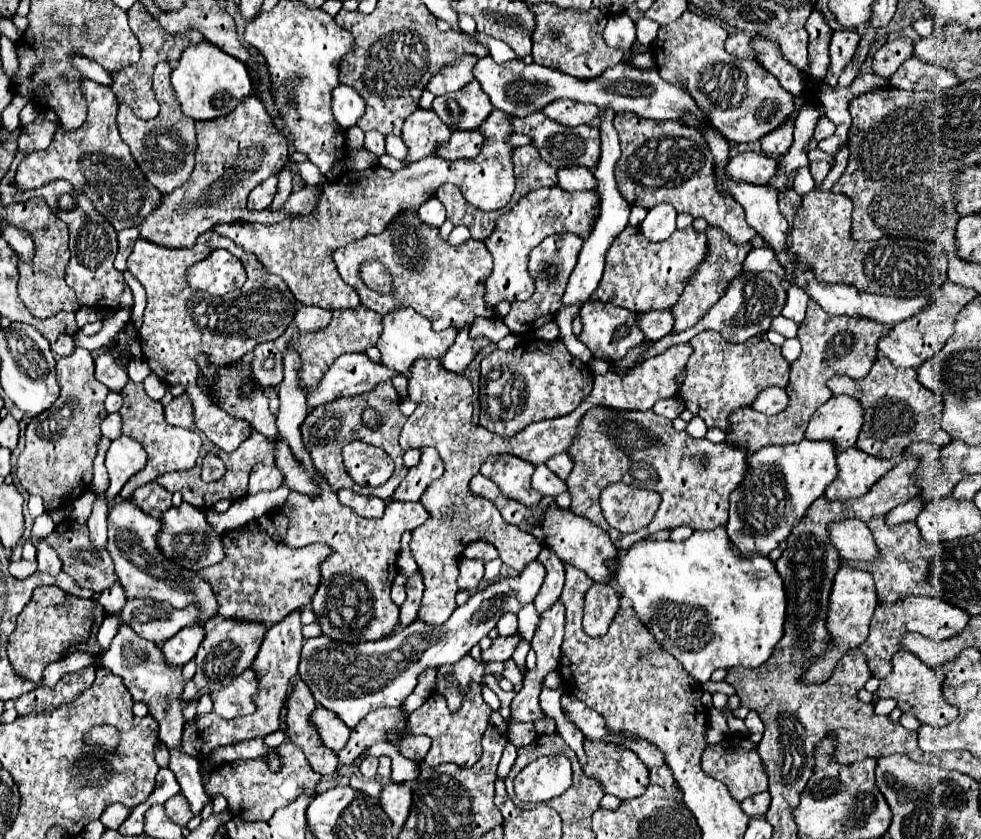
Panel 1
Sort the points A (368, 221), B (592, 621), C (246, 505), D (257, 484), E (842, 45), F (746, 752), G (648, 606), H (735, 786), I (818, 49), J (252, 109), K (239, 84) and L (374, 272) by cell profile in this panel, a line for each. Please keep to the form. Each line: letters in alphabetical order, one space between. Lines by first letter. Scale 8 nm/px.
A
B
C
D
E
F H
G
I
J
K
L

